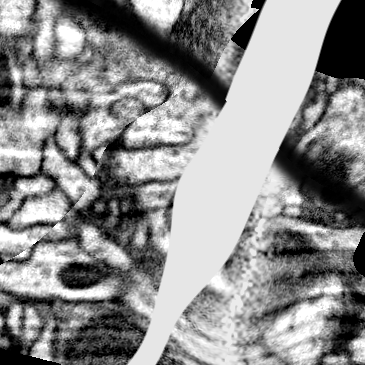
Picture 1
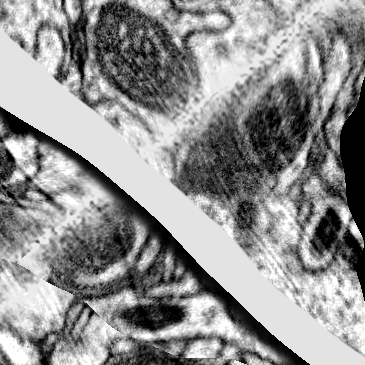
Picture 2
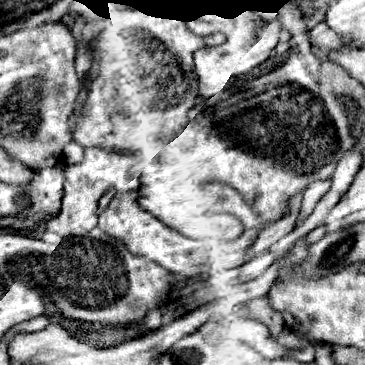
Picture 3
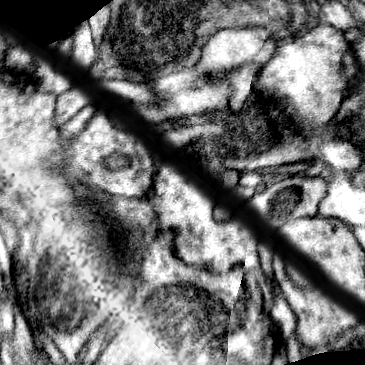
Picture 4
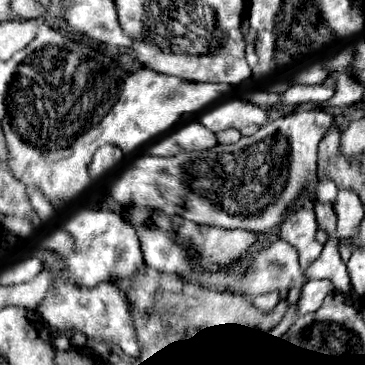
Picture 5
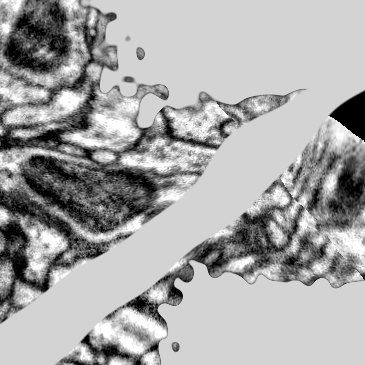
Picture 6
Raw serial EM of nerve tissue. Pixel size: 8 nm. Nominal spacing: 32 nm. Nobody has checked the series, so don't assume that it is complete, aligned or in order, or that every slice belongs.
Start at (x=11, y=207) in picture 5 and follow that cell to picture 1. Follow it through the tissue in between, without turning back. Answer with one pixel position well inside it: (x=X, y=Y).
(x=13, y=8)

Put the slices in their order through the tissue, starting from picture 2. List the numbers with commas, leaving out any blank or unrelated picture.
2, 4, 1, 3, 6, 5

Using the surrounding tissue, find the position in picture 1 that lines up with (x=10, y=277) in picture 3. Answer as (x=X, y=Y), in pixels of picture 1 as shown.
(x=305, y=269)

